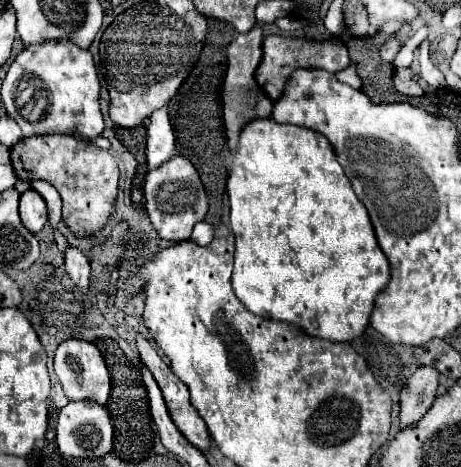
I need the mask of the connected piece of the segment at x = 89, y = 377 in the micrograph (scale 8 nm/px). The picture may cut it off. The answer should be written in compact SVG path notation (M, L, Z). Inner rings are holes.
M68 340L62 342L54 356L54 372L64 388L68 400L92 400L98 404L106 404L110 394L110 374L100 350L84 340Z

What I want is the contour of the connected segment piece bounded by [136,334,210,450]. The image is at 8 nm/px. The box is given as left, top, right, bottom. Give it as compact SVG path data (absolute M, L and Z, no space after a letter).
M144 334L136 336L136 348L138 348L142 364L152 372L154 380L158 382L158 386L164 394L168 412L170 412L174 424L178 426L178 430L188 438L190 444L194 444L200 450L206 450L210 444L210 436L208 436L204 420L200 418L196 408L190 404L190 394L188 394L188 388L184 386L184 382L174 376L170 366L158 356L158 352L144 338Z

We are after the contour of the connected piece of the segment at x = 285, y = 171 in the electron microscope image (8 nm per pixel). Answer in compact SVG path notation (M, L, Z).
M258 118L252 120L250 124L246 124L246 128L240 132L240 142L238 142L238 154L234 156L230 174L228 174L228 182L226 182L226 190L228 190L228 198L230 198L230 222L232 222L232 232L236 236L236 254L234 254L234 272L232 272L232 288L238 296L238 300L254 314L264 316L264 318L272 318L272 320L284 320L284 322L292 322L296 326L300 326L306 334L310 336L318 336L324 340L332 340L332 342L350 342L354 338L358 338L370 318L372 306L374 306L374 298L376 294L388 284L390 280L390 264L384 256L384 252L380 250L376 236L374 236L374 228L370 224L368 212L364 208L364 204L356 198L348 176L344 174L342 166L336 160L336 154L330 146L330 142L314 132L314 130L306 130L302 126L294 126L294 124L278 124L272 118Z

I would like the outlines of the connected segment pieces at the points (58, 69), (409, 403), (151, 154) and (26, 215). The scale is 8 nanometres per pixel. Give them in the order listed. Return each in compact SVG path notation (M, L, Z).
M68 40L30 46L16 56L2 84L6 112L18 122L24 136L36 134L80 134L94 140L104 132L98 106L98 76L92 54Z
M418 368L408 384L400 390L400 428L414 428L418 420L432 408L438 390L438 372L434 368Z
M160 108L152 112L150 124L148 124L148 136L146 136L146 162L148 168L158 168L166 160L174 156L176 138L174 130L168 118L166 108Z
M26 190L20 196L20 218L32 234L38 234L46 224L46 202L36 190Z

